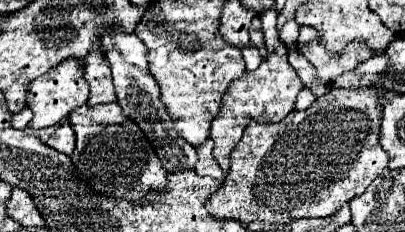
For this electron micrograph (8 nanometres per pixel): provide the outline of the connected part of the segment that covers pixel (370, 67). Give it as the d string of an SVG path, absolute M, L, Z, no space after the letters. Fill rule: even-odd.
M374 56L370 58L368 62L360 64L356 68L356 72L362 72L362 74L380 74L380 72L388 72L388 56Z

